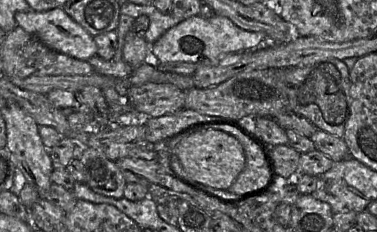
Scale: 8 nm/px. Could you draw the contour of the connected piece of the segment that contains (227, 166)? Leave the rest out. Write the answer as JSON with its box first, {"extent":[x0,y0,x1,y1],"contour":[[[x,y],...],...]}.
{"extent":[176,129,246,190],"contour":[[[204,129],[185,137],[176,148],[176,156],[181,167],[178,174],[204,187],[227,190],[244,169],[246,157],[240,142],[223,131]]]}

